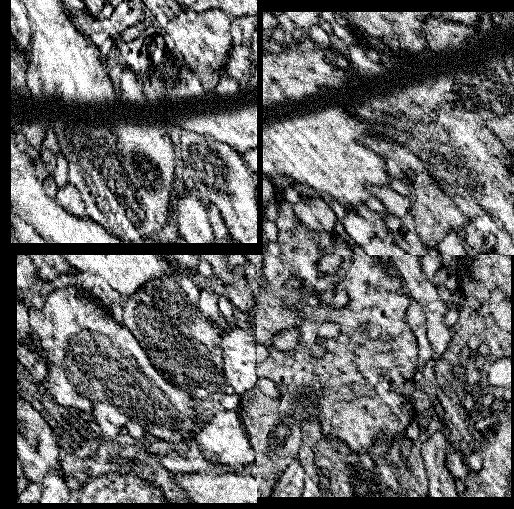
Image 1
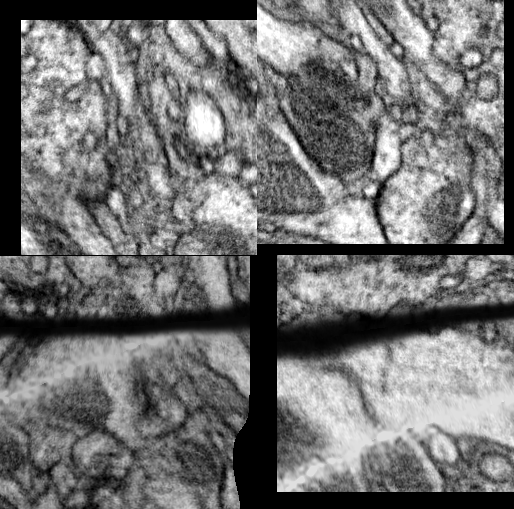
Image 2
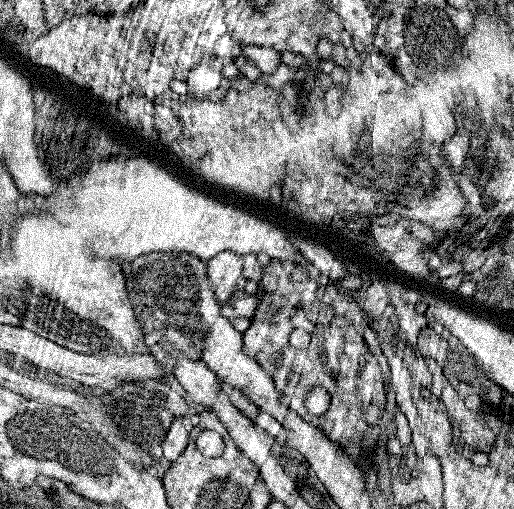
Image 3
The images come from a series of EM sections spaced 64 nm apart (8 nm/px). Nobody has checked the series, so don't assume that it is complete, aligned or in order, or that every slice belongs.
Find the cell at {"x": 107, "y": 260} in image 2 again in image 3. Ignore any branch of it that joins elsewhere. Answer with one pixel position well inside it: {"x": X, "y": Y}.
{"x": 358, "y": 19}

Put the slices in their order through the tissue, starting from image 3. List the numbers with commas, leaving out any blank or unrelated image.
3, 2, 1

